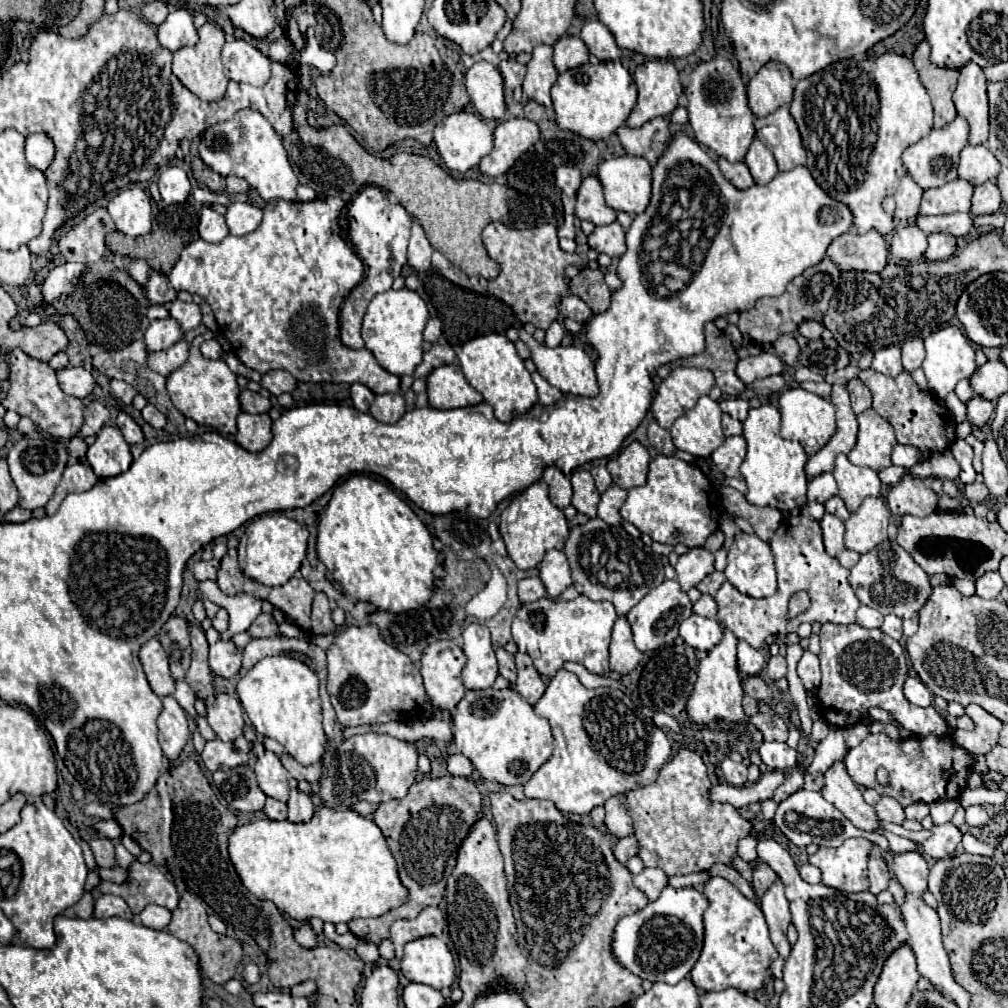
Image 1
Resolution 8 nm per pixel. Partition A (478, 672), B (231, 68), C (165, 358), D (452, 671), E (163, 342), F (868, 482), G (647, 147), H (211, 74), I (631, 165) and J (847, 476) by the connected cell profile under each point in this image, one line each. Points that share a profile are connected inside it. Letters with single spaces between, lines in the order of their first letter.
A
B
C
D
E
F J
G
H
I

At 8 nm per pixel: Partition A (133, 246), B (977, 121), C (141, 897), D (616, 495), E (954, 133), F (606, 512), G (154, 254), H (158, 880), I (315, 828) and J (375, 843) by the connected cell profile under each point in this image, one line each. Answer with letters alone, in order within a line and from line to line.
A G
B
C H
D F
E
I J

